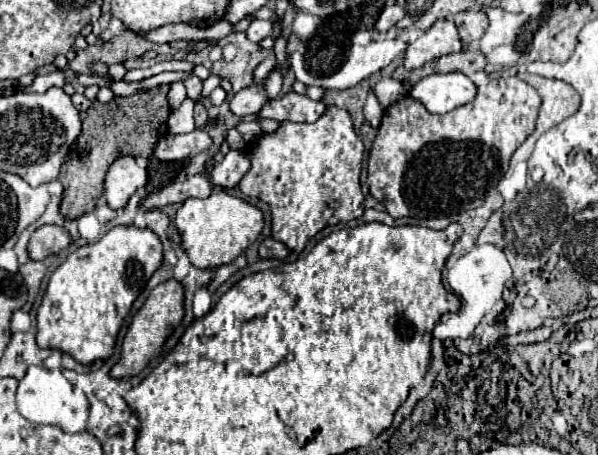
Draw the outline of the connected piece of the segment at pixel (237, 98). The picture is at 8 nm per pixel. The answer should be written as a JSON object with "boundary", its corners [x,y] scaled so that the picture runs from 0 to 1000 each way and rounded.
{"boundary":[[[418,187],[398,204],[391,204],[391,213],[385,218],[381,235],[391,253],[398,257],[411,257],[411,253],[428,253],[435,248],[435,240],[445,226],[445,200],[431,187]]]}

